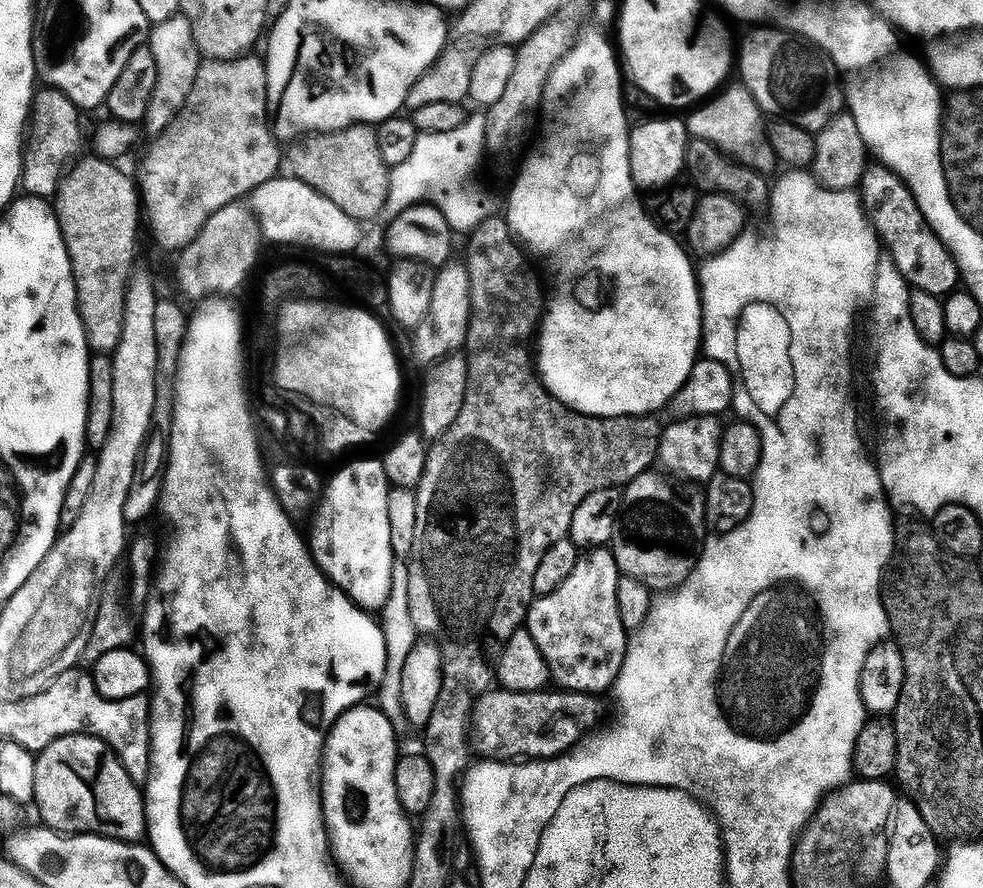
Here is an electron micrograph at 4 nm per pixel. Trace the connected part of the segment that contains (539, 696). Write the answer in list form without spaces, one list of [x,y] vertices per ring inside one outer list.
[[[493,690],[481,696],[474,713],[474,732],[480,735],[485,757],[500,762],[553,760],[572,751],[593,731],[600,720],[600,704],[595,695],[567,690],[532,693]]]

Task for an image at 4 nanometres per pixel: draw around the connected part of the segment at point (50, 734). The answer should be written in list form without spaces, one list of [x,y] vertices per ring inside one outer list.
[[[72,668],[52,680],[52,685],[45,692],[16,704],[8,712],[6,719],[8,736],[11,743],[22,747],[28,754],[39,754],[47,750],[54,742],[67,736],[96,736],[105,740],[112,747],[112,753],[126,766],[134,783],[147,785],[148,777],[152,775],[152,706],[147,695],[126,698],[125,700],[107,700],[98,694],[92,681],[91,671]]]

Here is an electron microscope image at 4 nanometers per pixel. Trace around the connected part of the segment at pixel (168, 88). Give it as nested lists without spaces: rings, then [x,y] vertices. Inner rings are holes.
[[[177,14],[174,18],[155,25],[149,33],[148,47],[154,54],[158,72],[154,76],[157,83],[152,98],[149,97],[147,101],[145,117],[149,130],[157,136],[163,135],[176,121],[185,106],[190,90],[193,89],[202,63],[201,57],[198,58],[196,54],[197,49],[193,46],[193,28],[183,14]]]

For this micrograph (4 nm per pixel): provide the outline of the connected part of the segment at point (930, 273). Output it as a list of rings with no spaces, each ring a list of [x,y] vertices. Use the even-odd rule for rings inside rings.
[[[879,162],[866,167],[864,176],[861,177],[858,185],[858,195],[863,203],[864,212],[872,224],[872,228],[880,238],[883,251],[892,257],[892,261],[898,266],[901,274],[908,279],[908,283],[913,289],[926,294],[934,294],[941,298],[957,291],[959,284],[956,283],[961,283],[962,273],[956,264],[956,260],[953,258],[952,253],[949,252],[948,247],[940,241],[936,231],[928,226],[928,222],[924,219],[914,194],[896,173],[891,172],[889,168],[885,168]]]

